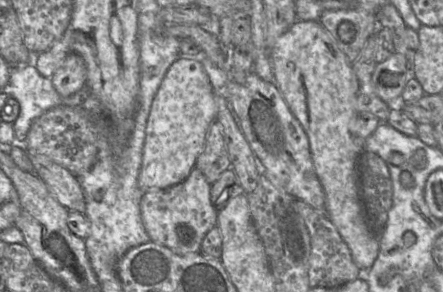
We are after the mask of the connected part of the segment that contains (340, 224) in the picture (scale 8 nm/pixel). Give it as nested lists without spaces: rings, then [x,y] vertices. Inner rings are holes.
[[[296,20],[268,50],[268,56],[275,84],[308,137],[314,169],[325,194],[326,214],[363,273],[373,265],[380,245],[378,235],[369,228],[361,197],[358,160],[364,145],[349,130],[349,122],[357,113],[358,91],[352,63],[319,20]]]

